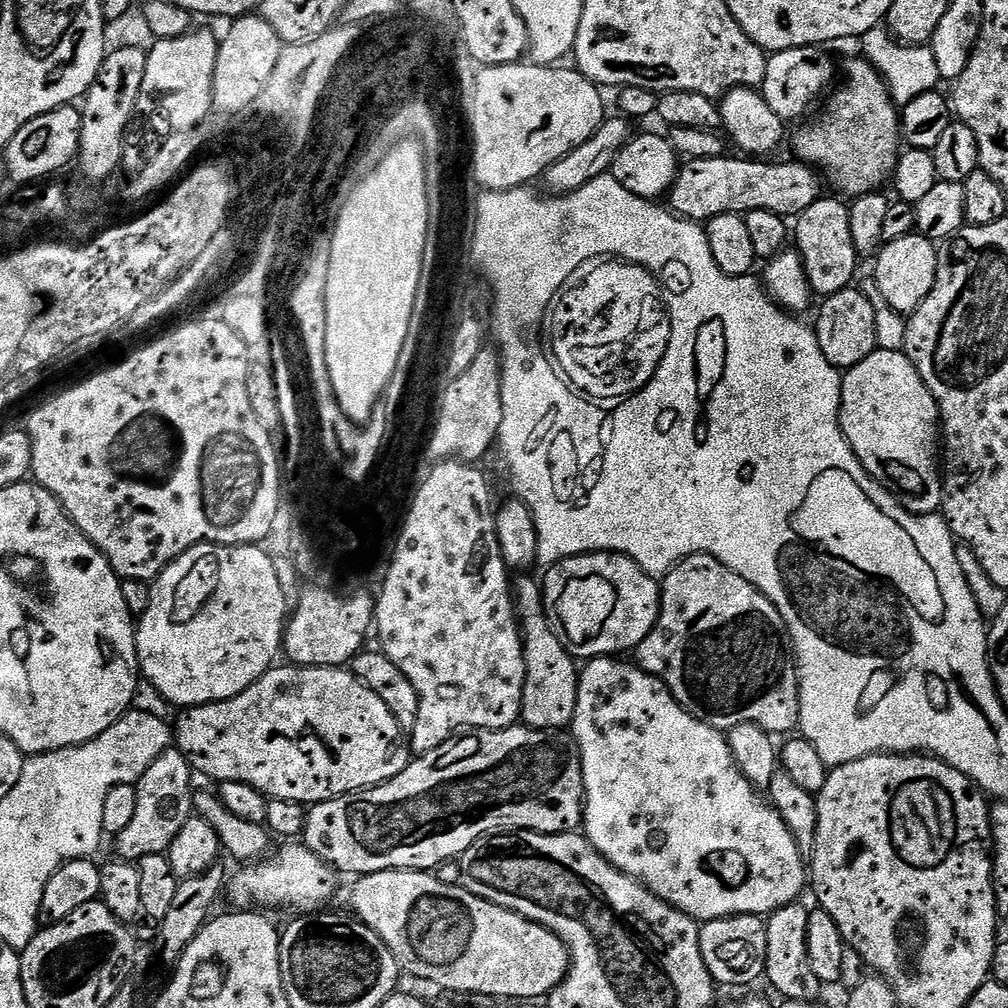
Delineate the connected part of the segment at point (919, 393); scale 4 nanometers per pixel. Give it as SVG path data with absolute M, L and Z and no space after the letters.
M877 350L842 376L840 425L844 437L862 466L881 486L892 493L900 505L914 516L931 516L941 511L944 502L942 479L942 421L940 407L926 386L922 374L903 352Z

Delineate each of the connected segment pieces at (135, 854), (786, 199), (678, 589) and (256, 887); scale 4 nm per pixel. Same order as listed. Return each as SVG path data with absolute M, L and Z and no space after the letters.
M175 746L167 748L154 758L154 762L150 762L150 770L146 770L146 774L142 774L142 778L135 783L138 810L134 810L130 826L114 837L116 852L120 855L117 857L121 861L138 862L146 858L146 854L167 853L170 842L178 838L178 830L182 830L182 826L186 826L186 822L194 816L192 776L192 763Z
M725 154L718 158L706 158L705 160L688 160L687 163L677 171L676 180L673 182L670 191L667 193L666 200L670 205L671 211L678 216L683 216L685 220L695 220L697 222L707 222L713 220L718 214L747 214L750 212L757 212L758 210L766 210L770 214L778 214L785 218L795 218L801 212L806 210L806 206L814 206L816 200L821 199L822 192L820 192L820 184L822 185L822 176L813 165L805 164L803 162L795 162L796 164L768 164L772 162L765 162L760 158L739 158L735 160L731 154Z
M704 552L698 553L697 556L687 556L667 576L663 577L660 584L658 622L654 626L654 630L650 630L648 637L635 648L634 660L645 672L657 676L687 712L694 714L694 718L706 722L712 728L727 730L743 724L757 724L765 728L767 732L779 734L779 732L788 732L791 728L795 729L799 725L800 673L796 670L796 654L792 642L788 638L788 627L782 614L778 614L778 610L772 605L770 598L766 598L757 588L750 586L750 582L746 582L746 578L734 574L734 570L722 566L722 562L718 562L718 558L708 556Z
M284 842L279 845L281 848L271 853L267 858L261 858L255 862L245 863L236 873L231 873L226 884L226 896L233 900L235 907L240 910L268 910L264 908L300 908L296 910L320 910L324 904L336 892L336 880L333 869L328 861L318 858L308 849L303 842Z

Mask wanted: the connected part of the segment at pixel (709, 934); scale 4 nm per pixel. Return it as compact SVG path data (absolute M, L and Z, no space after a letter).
M724 916L701 927L700 953L717 985L752 984L765 975L767 929L759 916Z

